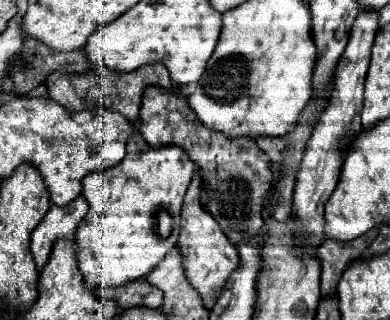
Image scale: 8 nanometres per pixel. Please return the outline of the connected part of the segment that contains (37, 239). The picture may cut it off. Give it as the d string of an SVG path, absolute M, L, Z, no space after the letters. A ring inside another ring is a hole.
M79 195L75 201L71 201L65 207L51 207L49 213L43 217L41 225L33 231L31 237L31 253L35 257L37 269L43 269L43 265L49 261L51 249L57 239L73 239L75 229L79 221L85 217L89 205L83 195Z

